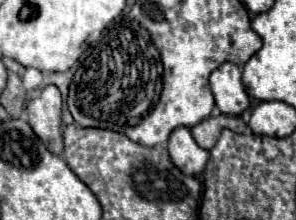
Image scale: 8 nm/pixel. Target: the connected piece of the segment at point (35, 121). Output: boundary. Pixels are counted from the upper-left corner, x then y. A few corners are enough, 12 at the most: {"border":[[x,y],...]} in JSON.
{"border":[[45,86],[27,122],[53,154],[63,152],[61,92]]}

